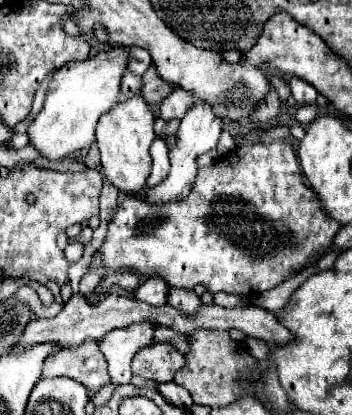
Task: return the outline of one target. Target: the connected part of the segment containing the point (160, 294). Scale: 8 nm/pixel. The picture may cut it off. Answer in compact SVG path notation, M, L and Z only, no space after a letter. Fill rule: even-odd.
M150 277L134 291L134 299L144 301L148 305L164 305L166 295L168 295L168 285L160 277Z

